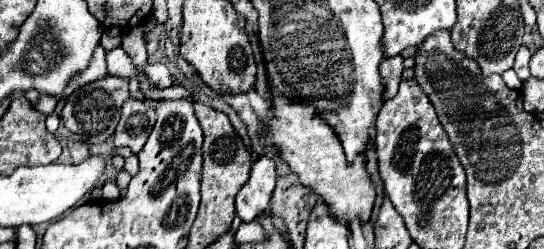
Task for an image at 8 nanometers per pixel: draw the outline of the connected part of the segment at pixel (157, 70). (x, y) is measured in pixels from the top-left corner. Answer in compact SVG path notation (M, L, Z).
M147 64L147 66L145 66L145 72L147 72L149 80L151 80L153 84L157 84L159 88L167 88L167 86L173 84L173 82L171 82L171 74L169 74L167 66L163 66L163 64Z

